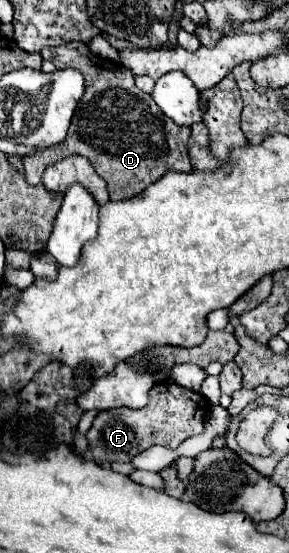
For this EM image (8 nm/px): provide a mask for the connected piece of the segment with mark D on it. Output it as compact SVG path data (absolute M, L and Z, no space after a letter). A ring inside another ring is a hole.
M70 42L56 48L46 48L42 50L42 56L50 60L58 70L78 68L84 74L86 90L72 118L66 140L22 158L28 184L40 184L46 166L70 154L80 154L90 160L98 176L106 180L110 200L126 200L140 194L168 170L192 172L188 158L190 128L180 128L178 124L174 124L174 120L170 120L158 108L150 94L136 88L130 70L106 58L94 56L86 42Z

